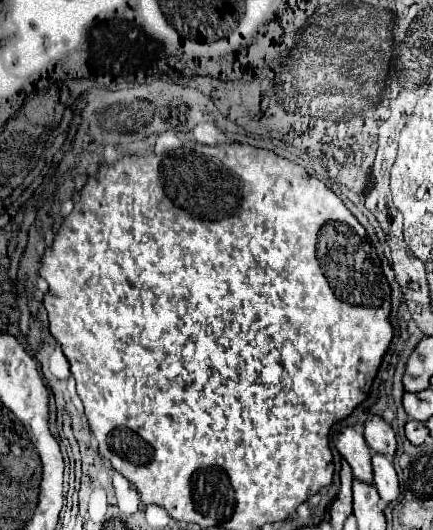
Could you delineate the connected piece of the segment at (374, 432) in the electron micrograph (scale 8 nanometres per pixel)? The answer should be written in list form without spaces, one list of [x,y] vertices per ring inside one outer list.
[[[369,417],[365,423],[365,441],[371,447],[371,451],[393,457],[397,449],[395,433],[391,425],[387,425],[381,417]]]

